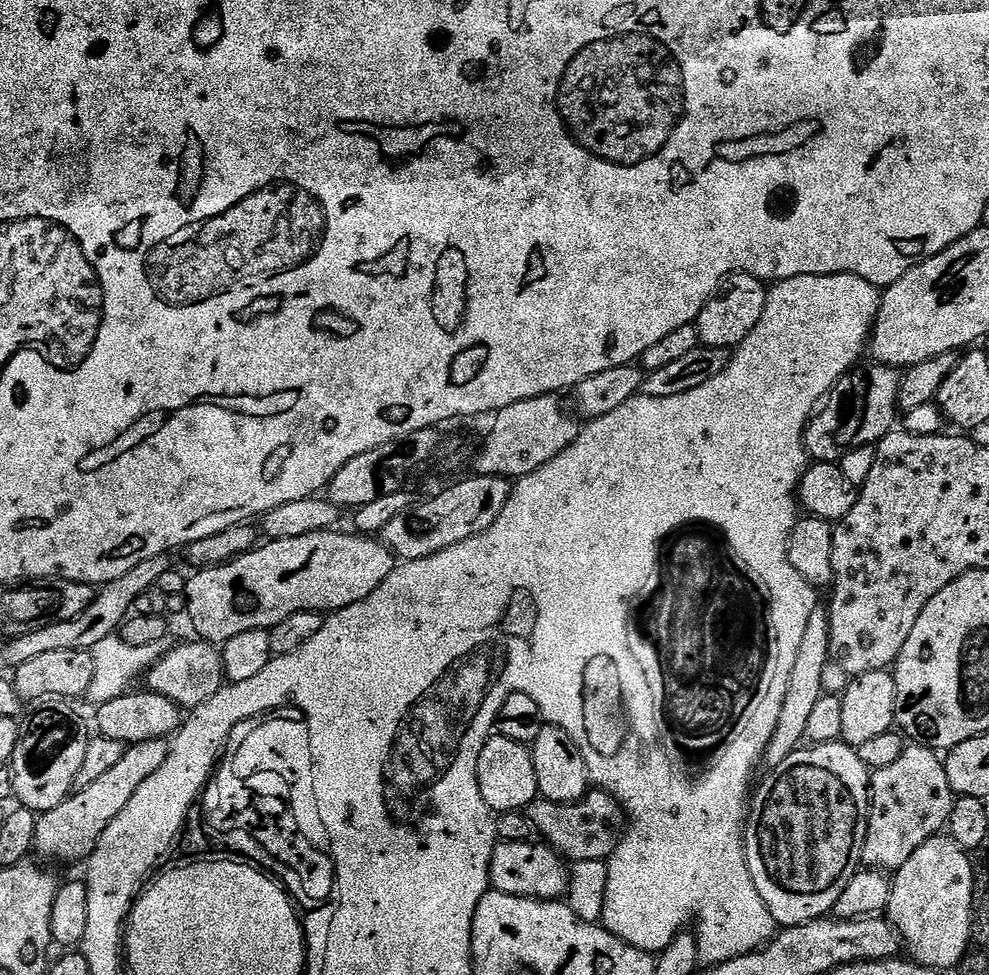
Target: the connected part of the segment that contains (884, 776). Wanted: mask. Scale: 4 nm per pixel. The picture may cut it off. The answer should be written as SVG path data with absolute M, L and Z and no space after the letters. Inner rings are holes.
M913 743L905 747L902 758L897 758L892 765L882 766L882 770L871 773L866 842L862 846L862 864L865 869L895 874L899 868L906 866L910 854L914 854L914 850L918 850L922 842L945 831L952 813L954 793L950 786L950 778L946 778L944 760L936 756L939 756L937 749Z

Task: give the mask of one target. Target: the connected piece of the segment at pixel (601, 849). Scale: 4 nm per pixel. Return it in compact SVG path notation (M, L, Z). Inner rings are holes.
M589 790L584 793L583 798L569 804L559 804L553 800L538 798L534 803L528 805L526 815L532 824L535 835L542 838L543 843L547 844L549 848L559 852L561 857L572 862L578 860L607 861L608 857L612 855L612 851L619 846L620 838L626 831L626 813L624 809L620 807L618 801L610 793L603 790Z

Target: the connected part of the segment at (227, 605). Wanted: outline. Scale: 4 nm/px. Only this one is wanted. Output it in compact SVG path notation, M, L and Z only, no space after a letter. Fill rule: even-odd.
M340 531L268 540L228 564L193 571L183 596L188 599L186 616L192 619L195 635L223 646L234 634L273 628L290 614L331 614L374 594L398 566L397 557L379 539Z

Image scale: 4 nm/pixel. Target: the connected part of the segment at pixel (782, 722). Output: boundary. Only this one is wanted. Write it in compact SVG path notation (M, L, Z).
M813 607L810 614L810 623L798 646L798 654L794 661L794 667L790 669L790 682L786 690L786 698L782 698L782 714L778 714L778 726L774 726L774 734L770 738L768 748L764 752L762 760L769 769L775 770L790 754L794 754L805 743L806 721L814 711L818 698L826 693L822 690L822 669L830 659L830 618L827 607Z

